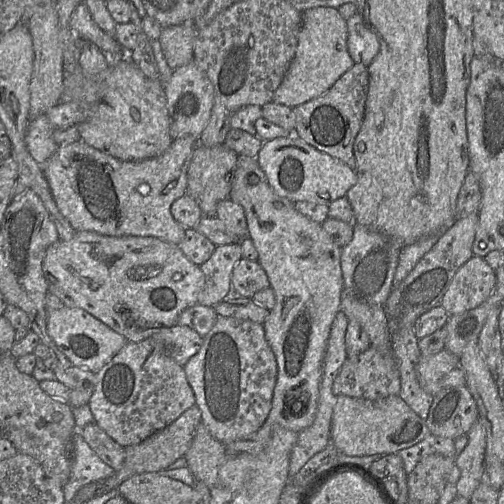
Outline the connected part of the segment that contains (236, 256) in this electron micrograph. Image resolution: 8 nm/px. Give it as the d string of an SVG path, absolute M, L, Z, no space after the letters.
M240 242L218 245L212 256L200 267L205 284L197 298L197 304L213 307L232 292L232 271L243 258Z

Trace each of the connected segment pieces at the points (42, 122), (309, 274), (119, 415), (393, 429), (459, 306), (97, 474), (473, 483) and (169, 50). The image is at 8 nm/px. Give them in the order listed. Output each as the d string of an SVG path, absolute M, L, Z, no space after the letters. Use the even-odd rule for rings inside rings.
M45 115L28 121L26 144L31 156L39 165L44 165L59 146L53 139L55 127Z
M238 155L229 198L245 211L248 237L258 251L258 262L267 273L276 298L275 306L263 323L266 340L277 362L271 409L258 431L227 445L229 455L258 454L267 445L274 428L283 427L299 433L315 420L330 330L341 310L342 248L330 238L322 224L301 214L295 203L275 193L256 157ZM252 174L259 178L257 184L249 183ZM292 395L309 396L308 408L300 417L285 413Z
M152 338L127 343L95 375L90 410L95 423L122 447L143 442L196 404L184 368L164 355Z
M398 395L377 400L336 396L330 437L340 453L348 456L397 454L430 434L426 420L419 417Z
M473 255L454 275L441 300L451 315L474 309L485 302L496 285L496 271L484 260Z
M79 430L73 435L71 472L63 485L64 498L70 502L83 486L113 475L115 470L105 464L84 440Z
M479 419L474 422L467 436L466 447L455 459L461 471L456 490L457 496L470 500L481 483L485 461L486 433Z
M194 20L162 28L158 41L171 69L193 62L197 34Z

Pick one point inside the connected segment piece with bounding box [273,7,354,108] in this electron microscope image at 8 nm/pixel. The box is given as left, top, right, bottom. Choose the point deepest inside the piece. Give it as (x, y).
(321, 58)

